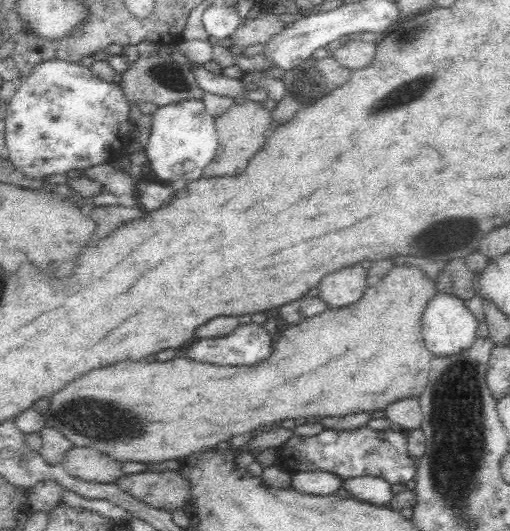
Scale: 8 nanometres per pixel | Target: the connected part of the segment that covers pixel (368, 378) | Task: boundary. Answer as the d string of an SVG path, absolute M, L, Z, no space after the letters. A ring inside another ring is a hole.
M396 266L384 278L375 280L370 284L362 294L359 300L347 306L329 306L326 311L302 320L300 323L290 325L288 329L276 331L272 345L272 353L268 355L268 359L256 363L256 365L244 365L244 367L218 367L212 363L198 363L195 359L190 359L182 355L182 357L174 357L168 361L158 361L154 363L140 363L140 361L122 361L110 367L102 367L102 369L94 369L88 371L88 375L82 375L80 379L74 379L72 383L68 383L68 387L64 387L62 391L58 391L51 398L50 407L44 414L45 423L50 423L52 427L58 427L65 436L73 443L74 446L93 447L102 453L110 456L118 462L136 461L142 463L157 463L160 461L168 461L171 459L179 459L184 455L190 455L194 451L200 451L204 447L212 447L220 441L228 441L232 437L242 433L258 432L268 428L274 422L282 419L306 419L308 416L313 418L334 417L338 415L348 415L348 413L356 413L356 411L373 412L376 410L384 411L394 402L399 402L404 398L418 398L429 383L429 371L431 367L431 351L426 347L423 333L421 332L421 317L424 313L424 307L428 303L428 299L432 297L432 293L437 291L435 282L426 277L424 273L416 267ZM102 401L114 401L118 405L122 405L126 411L134 413L138 419L134 419L132 415L126 419L122 417L122 411L114 409L108 403Z

